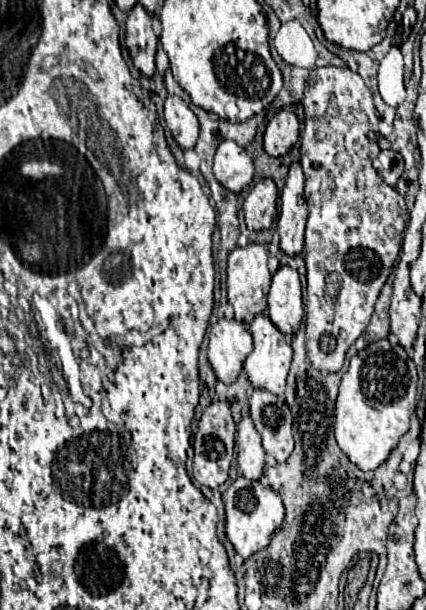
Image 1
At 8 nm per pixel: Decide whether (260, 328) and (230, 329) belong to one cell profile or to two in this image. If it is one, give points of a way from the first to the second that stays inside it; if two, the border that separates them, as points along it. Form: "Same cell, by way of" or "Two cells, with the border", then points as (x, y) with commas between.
Two cells, with the border (244, 374), (244, 360), (246, 360), (248, 354), (251, 354), (253, 350), (253, 338), (252, 334), (250, 334), (249, 325)

